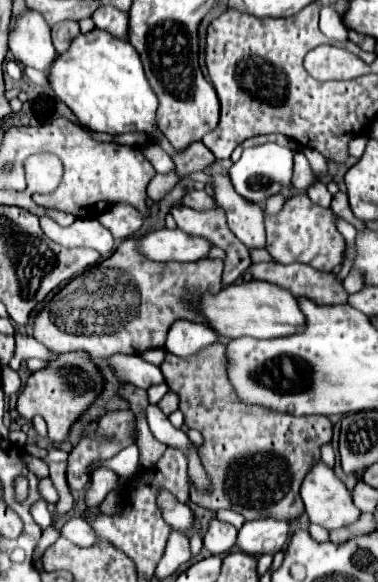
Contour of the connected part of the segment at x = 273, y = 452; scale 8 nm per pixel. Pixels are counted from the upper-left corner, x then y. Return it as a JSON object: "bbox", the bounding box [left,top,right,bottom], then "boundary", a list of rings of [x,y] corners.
{"bbox":[160,342,332,522],"boundary":[[[222,342],[210,344],[206,352],[198,352],[198,356],[186,356],[186,360],[182,360],[182,356],[174,356],[168,352],[160,368],[166,376],[168,388],[180,396],[180,410],[186,418],[186,426],[196,430],[200,426],[200,432],[204,436],[204,444],[198,448],[198,454],[212,480],[212,492],[202,494],[190,488],[190,500],[214,512],[220,508],[236,510],[246,520],[258,518],[276,518],[286,522],[296,520],[304,512],[304,504],[300,498],[302,480],[306,478],[310,464],[314,464],[314,460],[320,460],[320,448],[324,444],[330,444],[332,422],[326,416],[298,418],[290,414],[270,412],[268,408],[262,406],[242,404],[226,374],[226,348]]]}

